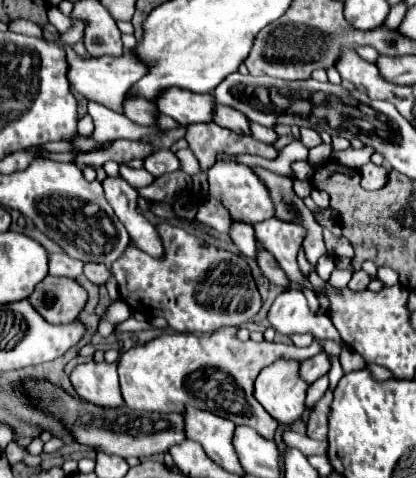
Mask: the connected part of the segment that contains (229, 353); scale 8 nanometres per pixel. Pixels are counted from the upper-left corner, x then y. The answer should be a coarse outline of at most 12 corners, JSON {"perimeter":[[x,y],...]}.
{"perimeter":[[170,332],[118,360],[134,410],[190,404],[272,440],[278,424],[254,398],[258,372],[280,356],[320,354]]}

